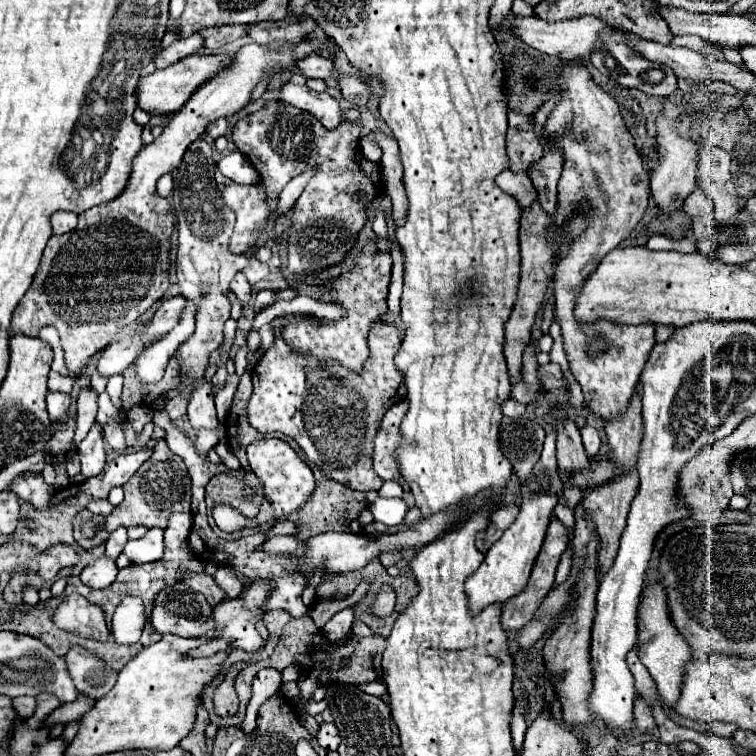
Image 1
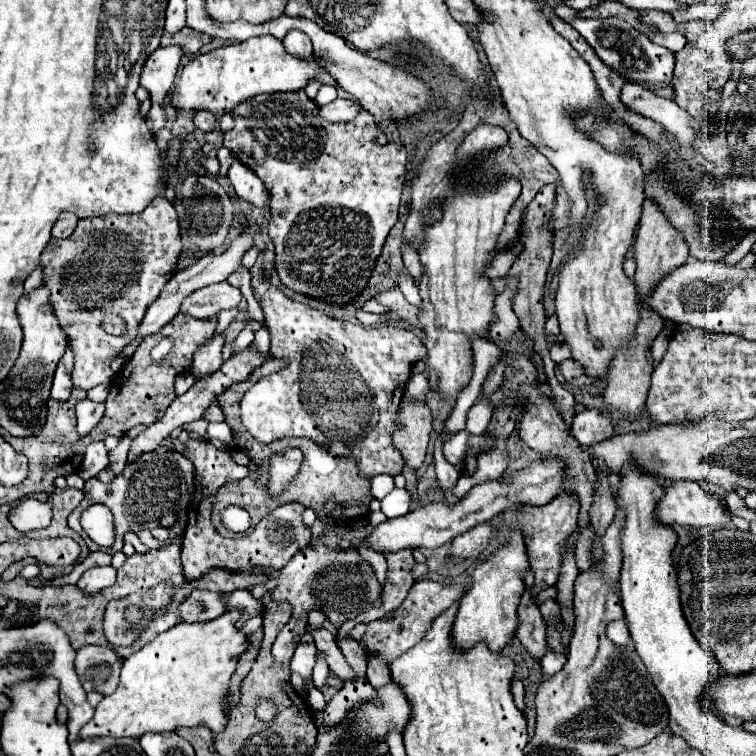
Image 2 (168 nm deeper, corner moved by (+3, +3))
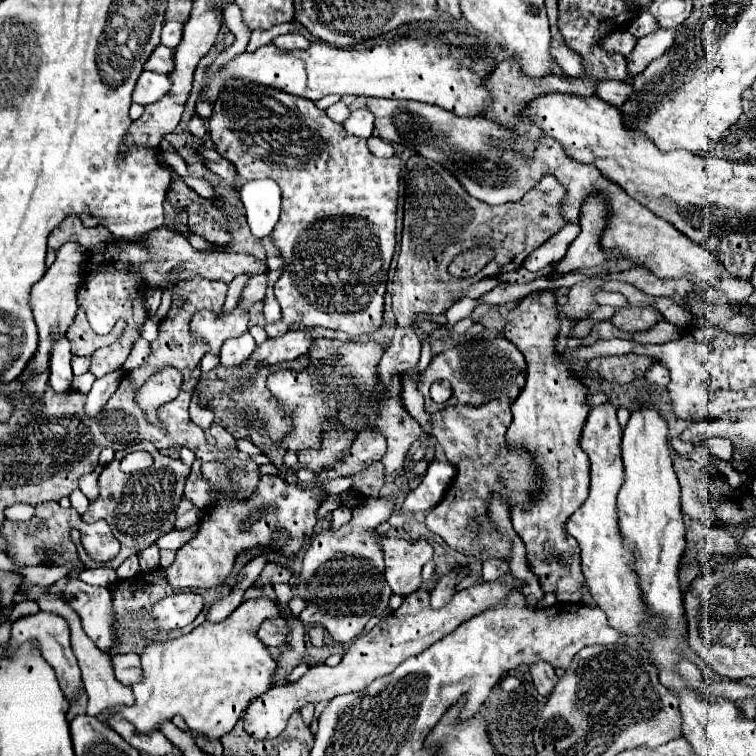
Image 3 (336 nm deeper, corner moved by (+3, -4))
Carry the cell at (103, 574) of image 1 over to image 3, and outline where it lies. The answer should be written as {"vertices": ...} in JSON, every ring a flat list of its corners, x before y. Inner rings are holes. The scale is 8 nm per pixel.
{"vertices":[[68,579,68,585,62,593,68,603,76,603,76,613,82,619,86,635,96,643,98,649,108,651,114,639,112,633,112,595,106,587,94,587,80,579]]}

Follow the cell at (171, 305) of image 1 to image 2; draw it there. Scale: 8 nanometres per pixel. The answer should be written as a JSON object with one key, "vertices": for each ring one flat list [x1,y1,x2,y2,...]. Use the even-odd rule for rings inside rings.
{"vertices":[[220,282,192,292,184,300,180,312,188,312,194,318,212,318,224,308,236,308,240,300,242,300,242,294,238,288,234,288,228,282]]}

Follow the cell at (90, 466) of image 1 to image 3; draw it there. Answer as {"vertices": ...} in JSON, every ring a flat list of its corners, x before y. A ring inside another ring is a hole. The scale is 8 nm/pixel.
{"vertices":[[86,475,86,479,79,481,78,487,89,501,93,501,94,497,99,495,99,489,96,487,96,475]]}

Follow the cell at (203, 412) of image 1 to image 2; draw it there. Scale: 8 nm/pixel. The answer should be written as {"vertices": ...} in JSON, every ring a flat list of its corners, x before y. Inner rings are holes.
{"vertices":[[214,334,212,338,206,340,204,346,200,346,194,352,192,372,198,374,198,378,216,372,216,368,220,368,224,364,224,360,222,360,222,346,224,346,224,334]]}

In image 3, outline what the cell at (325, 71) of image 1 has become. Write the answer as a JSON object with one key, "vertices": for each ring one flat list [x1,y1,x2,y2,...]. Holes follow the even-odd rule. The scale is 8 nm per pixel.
{"vertices":[[300,33,280,35,280,37,276,37,272,43,274,43,276,47,284,49,284,51,292,51,292,49,306,49,306,47,310,47,310,41,308,41,304,35,300,35]]}

